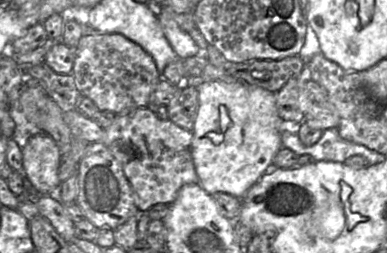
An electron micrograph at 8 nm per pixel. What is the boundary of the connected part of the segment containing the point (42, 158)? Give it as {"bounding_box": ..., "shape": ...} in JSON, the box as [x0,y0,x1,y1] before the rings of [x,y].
{"bounding_box":[21,133,61,195],"shape":[[[45,133],[33,135],[21,151],[23,168],[40,195],[57,193],[61,152],[53,138]]]}

